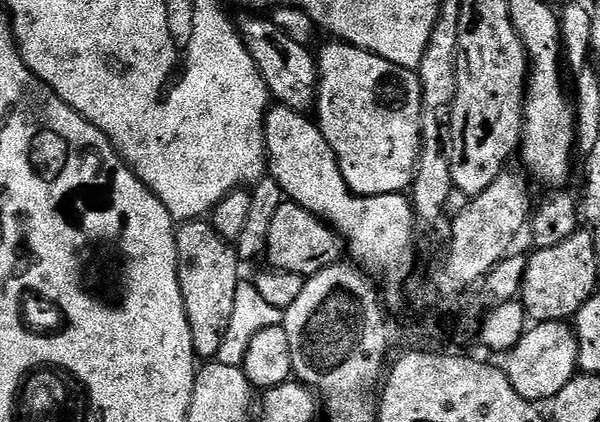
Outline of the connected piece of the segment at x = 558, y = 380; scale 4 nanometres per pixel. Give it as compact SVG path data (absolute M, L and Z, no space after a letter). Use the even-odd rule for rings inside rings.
M563 321L533 325L520 337L519 342L512 348L506 360L508 362L504 364L505 372L518 394L533 402L549 401L577 373L575 331Z

